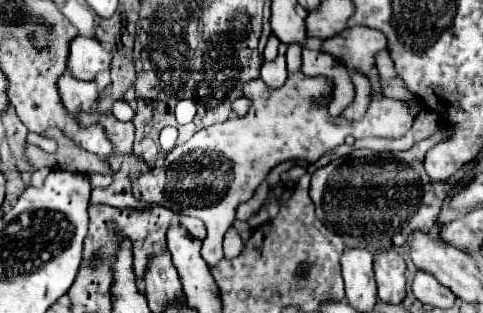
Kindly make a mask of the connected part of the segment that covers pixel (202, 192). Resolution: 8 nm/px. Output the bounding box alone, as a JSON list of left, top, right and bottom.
[132,71,414,267]

